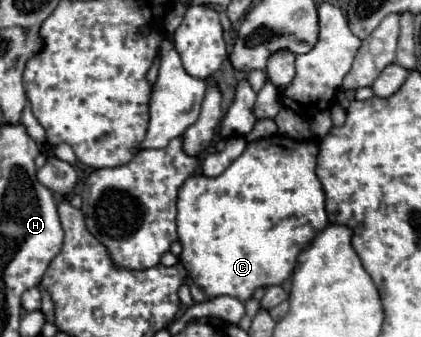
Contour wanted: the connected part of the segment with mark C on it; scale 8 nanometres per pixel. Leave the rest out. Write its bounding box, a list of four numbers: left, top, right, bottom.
[177,135,327,301]

